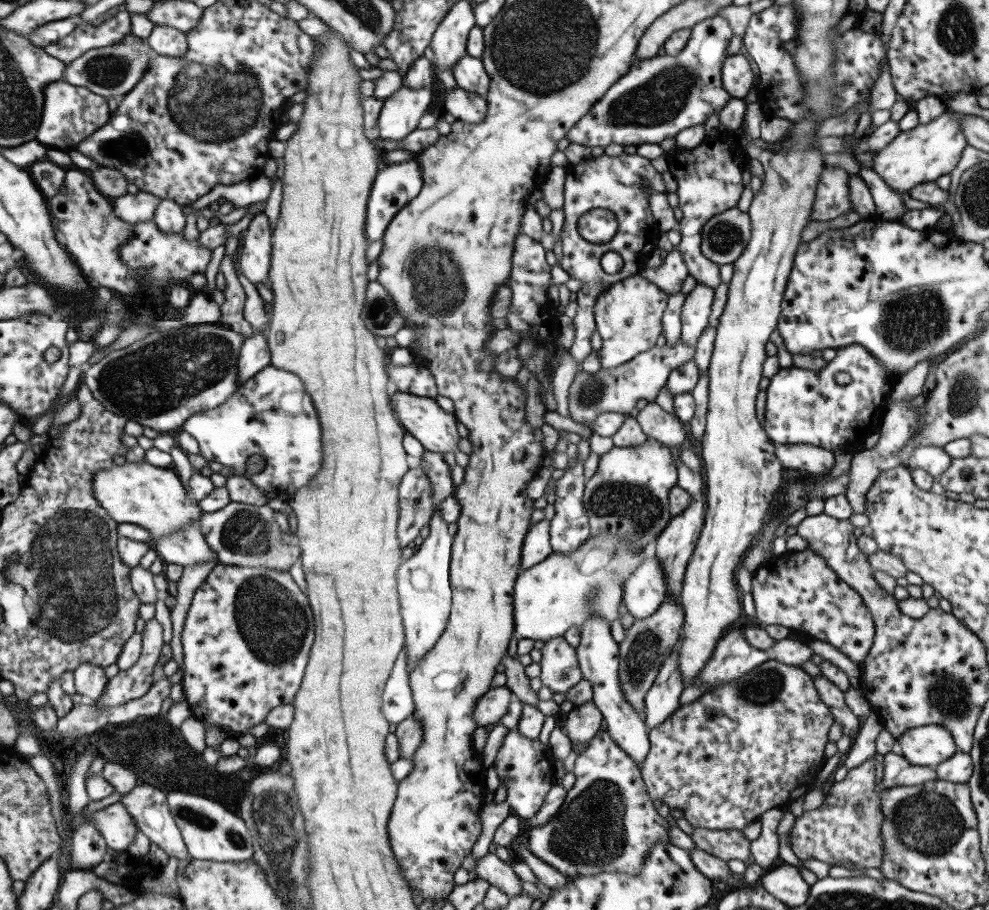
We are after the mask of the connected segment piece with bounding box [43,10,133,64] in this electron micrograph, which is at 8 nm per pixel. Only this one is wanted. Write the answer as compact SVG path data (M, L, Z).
M115 10L112 17L99 26L80 21L77 27L64 38L43 49L54 58L68 64L90 49L99 49L119 43L131 32L131 15L128 11Z

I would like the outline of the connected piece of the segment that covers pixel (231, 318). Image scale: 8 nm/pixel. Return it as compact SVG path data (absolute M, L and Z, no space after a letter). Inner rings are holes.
M233 256L225 257L221 260L219 272L224 274L226 279L226 289L224 292L224 302L219 306L221 317L218 320L219 325L226 326L234 332L240 332L246 338L253 335L255 331L250 323L244 318L244 307L247 295L236 275Z

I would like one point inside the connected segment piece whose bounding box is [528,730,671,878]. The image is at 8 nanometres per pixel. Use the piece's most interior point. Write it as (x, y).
(608, 823)

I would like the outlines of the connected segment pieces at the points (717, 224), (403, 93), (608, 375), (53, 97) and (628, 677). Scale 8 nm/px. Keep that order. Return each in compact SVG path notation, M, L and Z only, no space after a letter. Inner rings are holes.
M735 207L715 215L701 230L701 251L716 264L733 264L751 237L750 216Z
M405 84L388 97L381 108L378 119L379 140L390 140L394 143L400 143L400 140L406 139L414 130L417 129L420 117L428 112L427 108L432 102L432 85L414 90Z
M679 340L674 346L656 345L646 352L637 354L631 361L616 367L616 370L598 370L593 375L580 370L569 388L569 417L576 423L594 423L603 412L621 412L624 415L635 413L636 402L646 399L655 402L659 390L667 384L667 378L677 366L692 360L695 347Z
M64 80L51 82L44 91L44 98L45 105L36 138L37 142L44 147L73 150L110 120L111 112L106 97Z
M668 597L648 619L636 619L632 627L626 630L624 641L619 645L620 687L624 699L644 718L646 710L644 698L666 658L672 654L676 644L679 644L684 622L685 613L676 605L676 598Z

